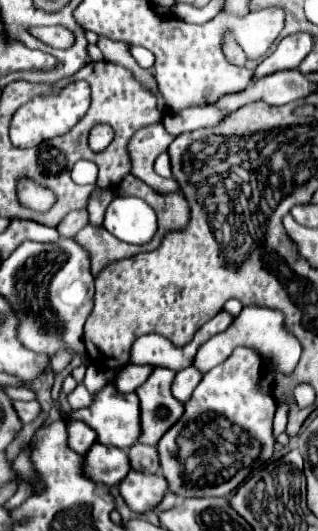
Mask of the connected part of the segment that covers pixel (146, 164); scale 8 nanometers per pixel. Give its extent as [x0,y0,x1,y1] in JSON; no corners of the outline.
[130,124,180,194]

